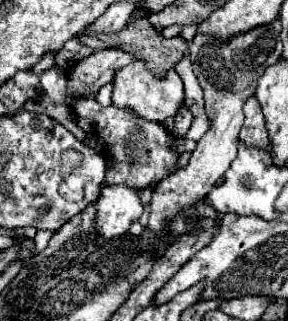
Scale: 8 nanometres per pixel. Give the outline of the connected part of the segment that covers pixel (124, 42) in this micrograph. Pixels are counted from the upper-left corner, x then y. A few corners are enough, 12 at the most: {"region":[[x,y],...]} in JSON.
{"region":[[146,18],[112,38],[84,38],[94,50],[118,48],[154,76],[172,70],[188,54],[182,38],[164,38]]}

